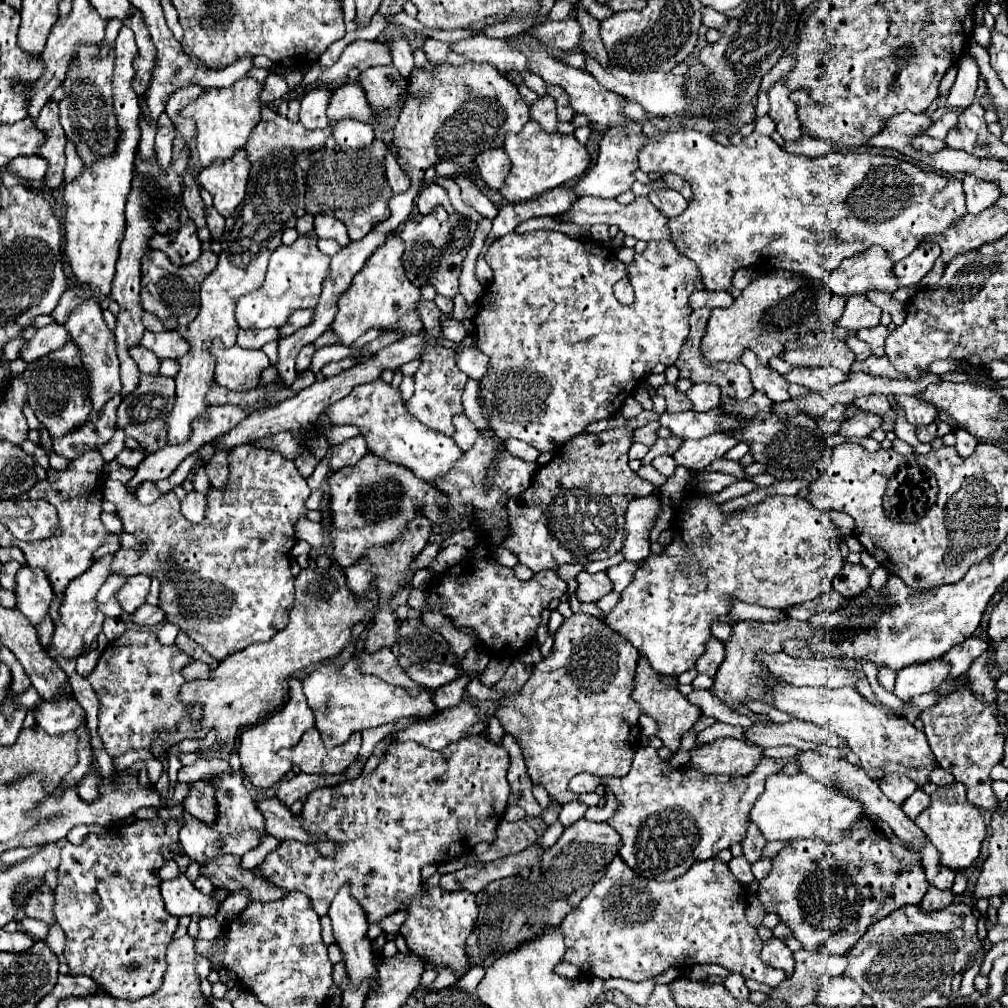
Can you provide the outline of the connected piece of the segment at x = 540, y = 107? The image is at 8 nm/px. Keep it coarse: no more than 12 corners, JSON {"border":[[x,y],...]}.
{"border":[[547,94],[531,110],[545,132],[555,132],[559,118],[555,100]]}

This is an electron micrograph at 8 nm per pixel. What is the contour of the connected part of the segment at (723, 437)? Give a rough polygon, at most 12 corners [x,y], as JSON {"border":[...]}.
{"border":[[731,432],[683,440],[673,454],[689,470],[703,470],[737,444]]}

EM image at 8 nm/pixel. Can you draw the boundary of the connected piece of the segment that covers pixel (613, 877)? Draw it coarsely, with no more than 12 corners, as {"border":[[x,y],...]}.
{"border":[[619,856],[561,922],[563,960],[641,982],[719,964],[771,988],[745,886]]}

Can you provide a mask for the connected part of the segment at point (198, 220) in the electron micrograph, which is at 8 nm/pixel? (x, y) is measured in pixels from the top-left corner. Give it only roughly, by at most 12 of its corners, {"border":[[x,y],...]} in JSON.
{"border":[[183,180],[183,204],[199,240],[211,240],[197,180]]}

